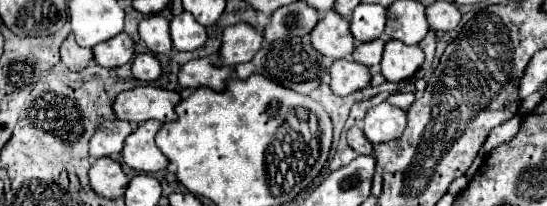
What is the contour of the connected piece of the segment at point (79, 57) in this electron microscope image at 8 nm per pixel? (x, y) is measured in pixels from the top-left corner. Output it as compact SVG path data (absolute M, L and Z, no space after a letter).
M73 33L63 41L63 45L61 45L61 61L63 61L71 71L81 71L81 69L85 69L91 59L93 59L93 49L83 49L83 47L79 47Z

